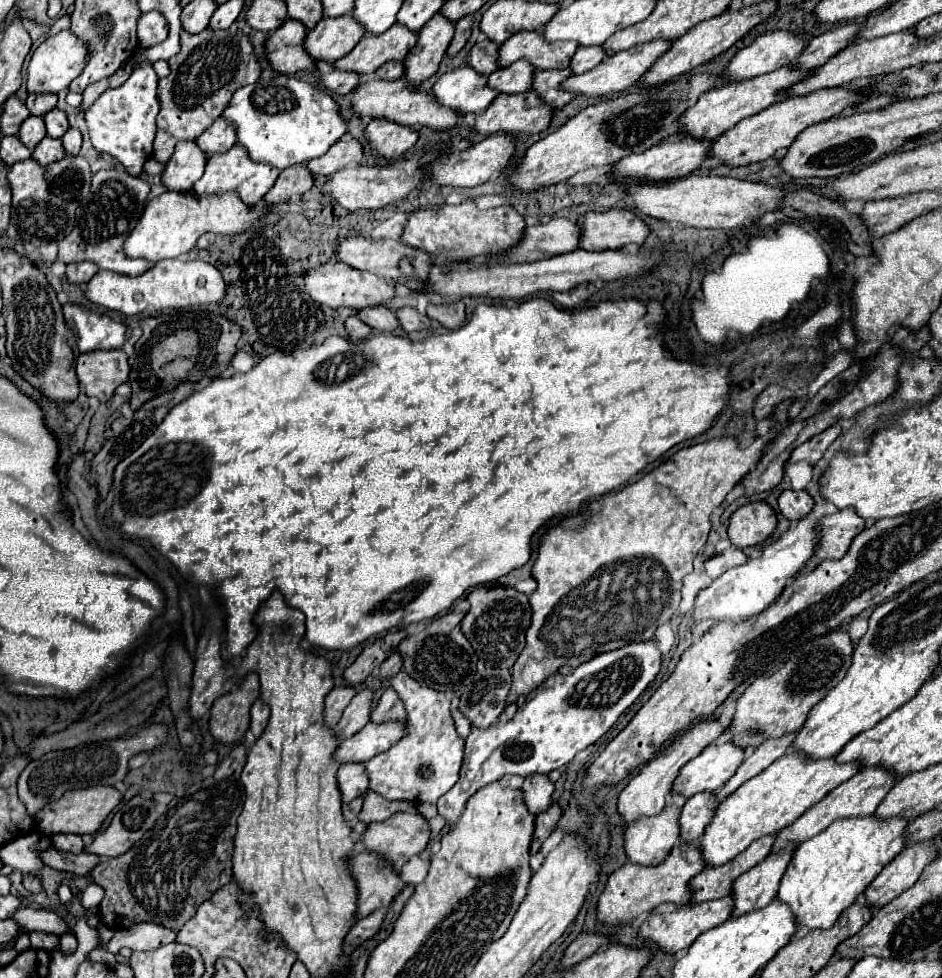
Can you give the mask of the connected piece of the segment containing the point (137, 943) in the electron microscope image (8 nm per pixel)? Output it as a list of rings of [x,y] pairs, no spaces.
[[[134,923],[128,929],[118,931],[106,945],[102,945],[110,953],[118,953],[122,947],[132,951],[154,951],[162,945],[168,945],[176,939],[174,931],[166,931],[166,927],[158,927],[156,923]]]

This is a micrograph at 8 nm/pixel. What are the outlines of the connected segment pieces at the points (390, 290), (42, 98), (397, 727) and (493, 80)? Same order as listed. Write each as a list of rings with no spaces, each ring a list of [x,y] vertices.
[[[328,261],[324,265],[318,265],[314,269],[310,269],[304,275],[304,283],[306,283],[306,293],[310,293],[312,299],[316,299],[320,305],[328,305],[332,309],[338,307],[354,307],[354,309],[364,309],[364,307],[374,307],[374,305],[382,305],[390,299],[396,297],[396,285],[370,275],[366,271],[358,271],[350,265],[338,263],[338,261]]]
[[[30,93],[26,99],[26,105],[30,107],[32,115],[46,115],[56,107],[58,97],[54,93]]]
[[[384,721],[368,723],[356,735],[344,739],[336,751],[340,763],[366,763],[374,755],[388,751],[408,733],[408,721]]]
[[[526,59],[512,63],[510,67],[502,67],[488,77],[488,85],[498,89],[500,93],[522,93],[532,87],[534,81],[534,65]]]

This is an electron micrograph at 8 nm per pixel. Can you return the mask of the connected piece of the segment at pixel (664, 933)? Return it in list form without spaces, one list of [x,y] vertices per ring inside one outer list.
[[[724,897],[718,901],[706,901],[706,903],[688,903],[688,905],[680,905],[680,907],[674,903],[662,903],[654,911],[650,911],[648,919],[642,923],[640,939],[644,943],[652,943],[668,953],[680,953],[682,949],[690,947],[698,939],[698,935],[728,921],[732,917],[732,909],[734,909],[732,897]]]

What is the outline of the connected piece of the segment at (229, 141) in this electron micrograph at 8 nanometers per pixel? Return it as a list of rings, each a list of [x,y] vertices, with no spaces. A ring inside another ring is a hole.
[[[218,117],[198,139],[198,145],[202,145],[202,151],[206,155],[212,155],[212,153],[222,153],[226,149],[230,149],[232,145],[236,143],[236,129],[234,125],[224,119],[224,117]]]

